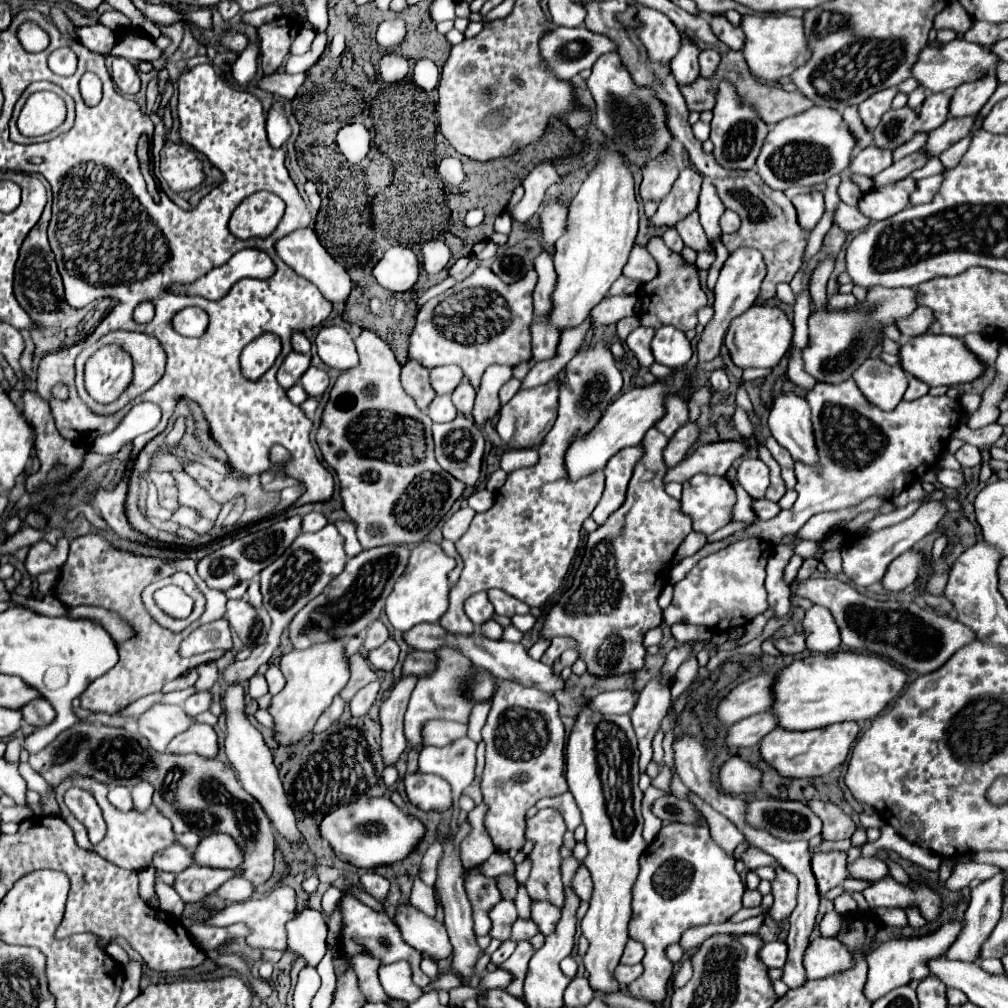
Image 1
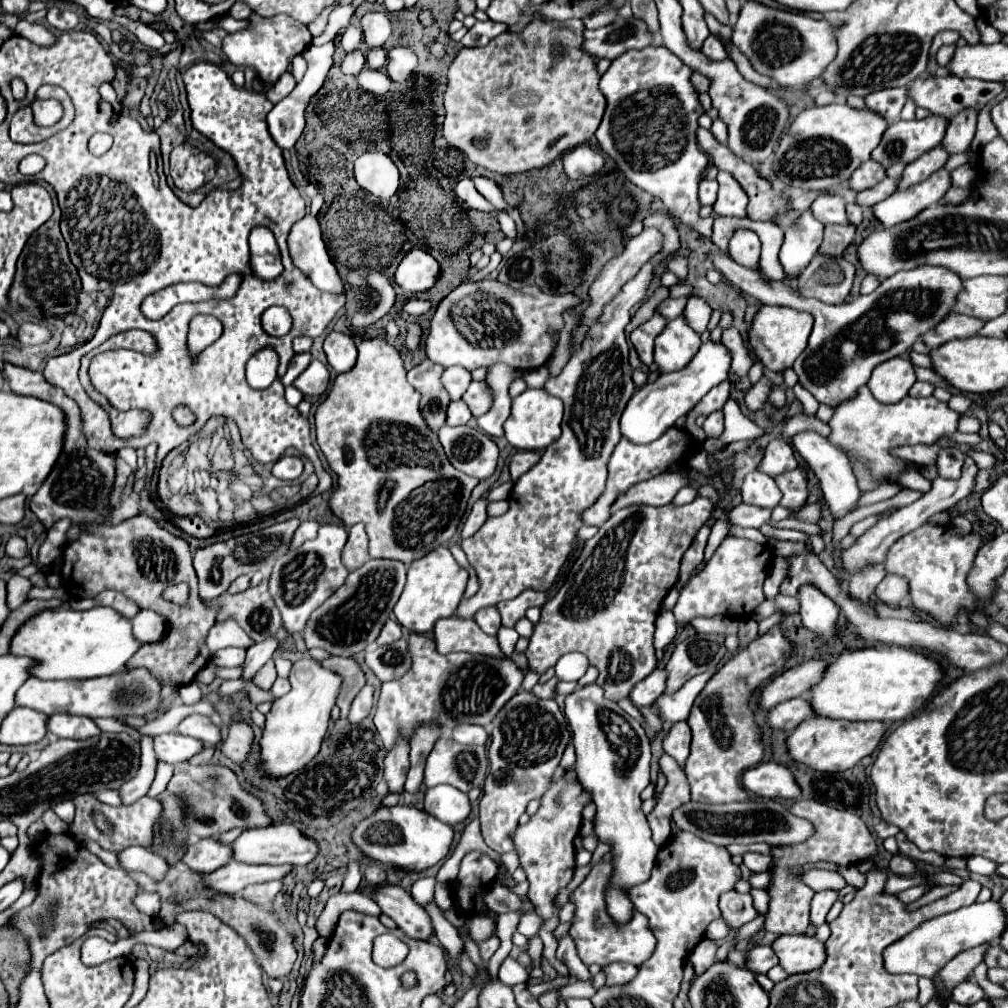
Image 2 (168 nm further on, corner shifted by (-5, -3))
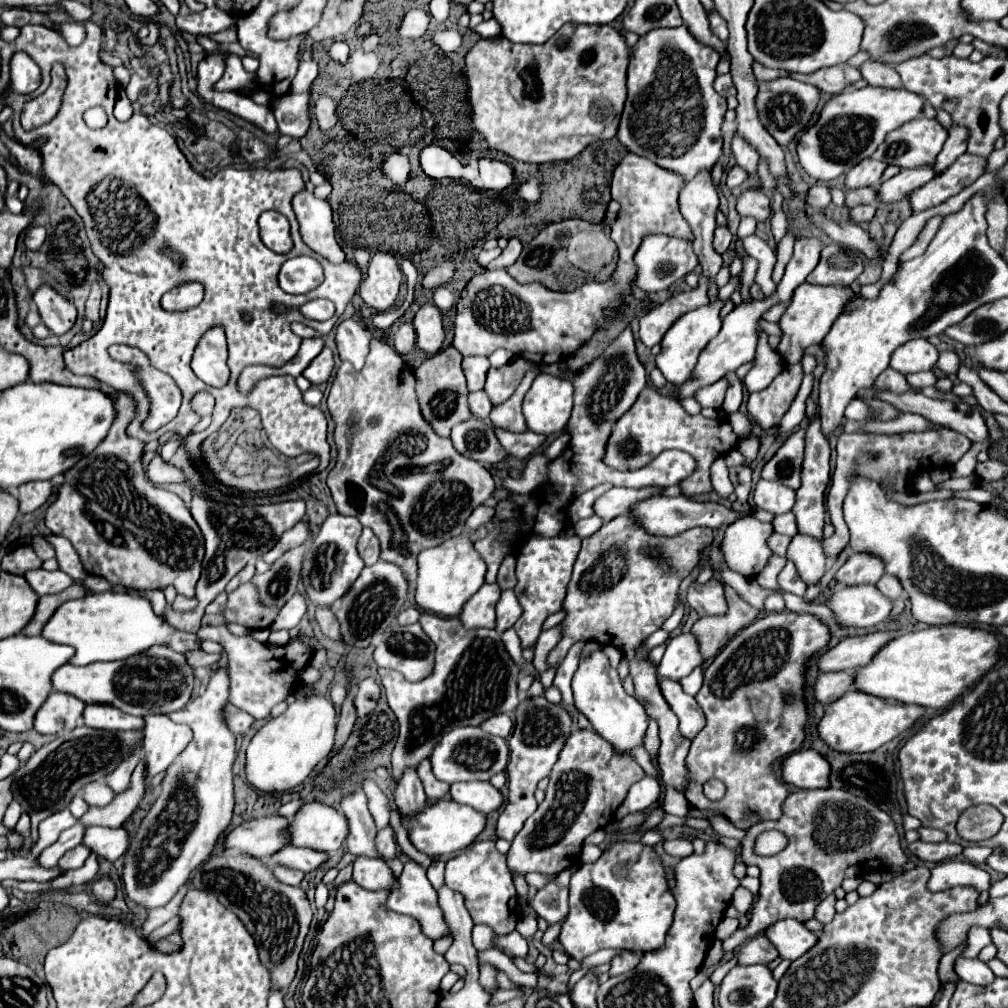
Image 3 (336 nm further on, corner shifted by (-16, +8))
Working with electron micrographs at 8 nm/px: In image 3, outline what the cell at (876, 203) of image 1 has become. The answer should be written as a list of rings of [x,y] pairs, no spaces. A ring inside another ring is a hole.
[[[962,154],[952,164],[952,168],[946,168],[922,188],[916,188],[914,192],[910,192],[908,200],[910,200],[912,212],[922,212],[926,208],[938,206],[950,196],[958,194],[964,186],[970,186],[976,178],[982,176],[984,166],[986,166],[986,158]]]

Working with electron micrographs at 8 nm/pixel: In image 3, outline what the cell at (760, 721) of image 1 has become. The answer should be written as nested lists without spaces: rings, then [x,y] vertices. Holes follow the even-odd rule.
[[[830,672],[820,674],[814,682],[814,700],[820,704],[830,704],[852,690],[852,676],[846,672]]]

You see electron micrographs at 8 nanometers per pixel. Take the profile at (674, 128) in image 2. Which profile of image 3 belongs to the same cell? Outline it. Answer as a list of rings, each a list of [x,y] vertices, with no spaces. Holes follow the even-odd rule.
[[[684,26],[644,34],[630,52],[628,100],[618,126],[620,144],[678,174],[684,184],[698,172],[712,170],[722,156],[720,126],[726,112],[726,98],[714,90],[718,60],[720,56],[696,44]]]

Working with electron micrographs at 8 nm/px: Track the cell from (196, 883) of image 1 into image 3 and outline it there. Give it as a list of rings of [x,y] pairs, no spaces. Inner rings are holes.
[[[284,846],[276,854],[272,854],[264,864],[266,864],[266,868],[284,866],[284,868],[296,868],[302,872],[310,872],[310,870],[318,868],[322,862],[326,862],[326,858],[328,856],[324,852],[316,852],[310,848]]]

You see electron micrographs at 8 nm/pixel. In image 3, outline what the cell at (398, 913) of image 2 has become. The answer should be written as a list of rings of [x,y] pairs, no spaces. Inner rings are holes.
[[[360,856],[354,860],[352,880],[366,890],[388,890],[388,892],[392,892],[398,888],[398,878],[392,872],[392,868],[388,868],[388,864],[384,860],[368,858],[368,856]]]

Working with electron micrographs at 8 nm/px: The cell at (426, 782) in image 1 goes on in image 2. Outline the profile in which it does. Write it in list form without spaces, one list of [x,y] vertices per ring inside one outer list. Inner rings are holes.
[[[437,785],[425,793],[425,811],[449,825],[457,825],[469,817],[471,801],[467,793],[461,793],[455,787]]]

